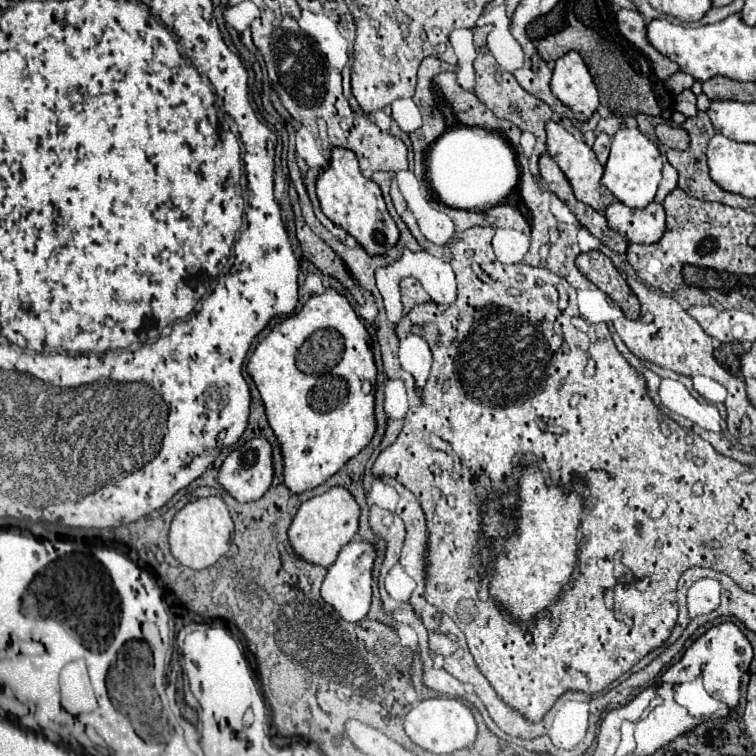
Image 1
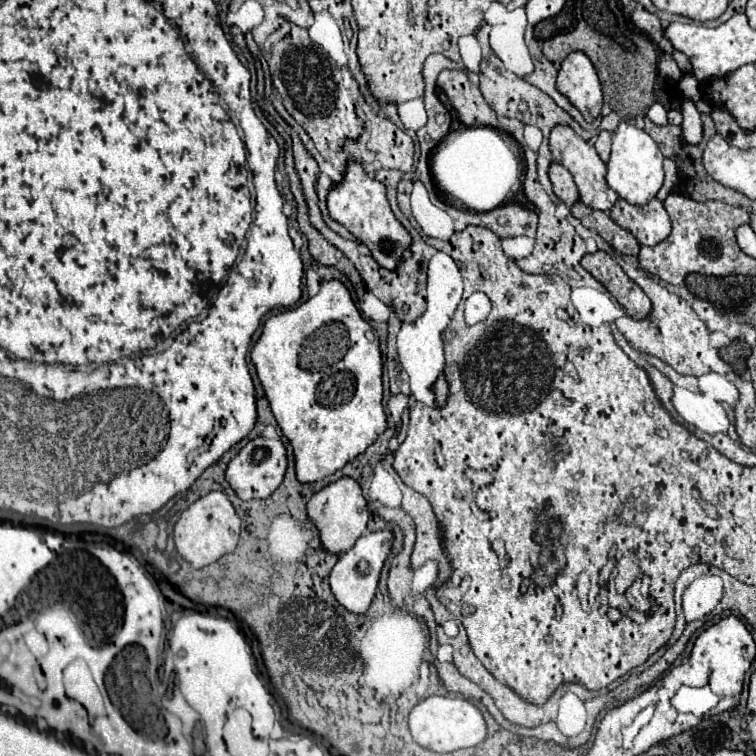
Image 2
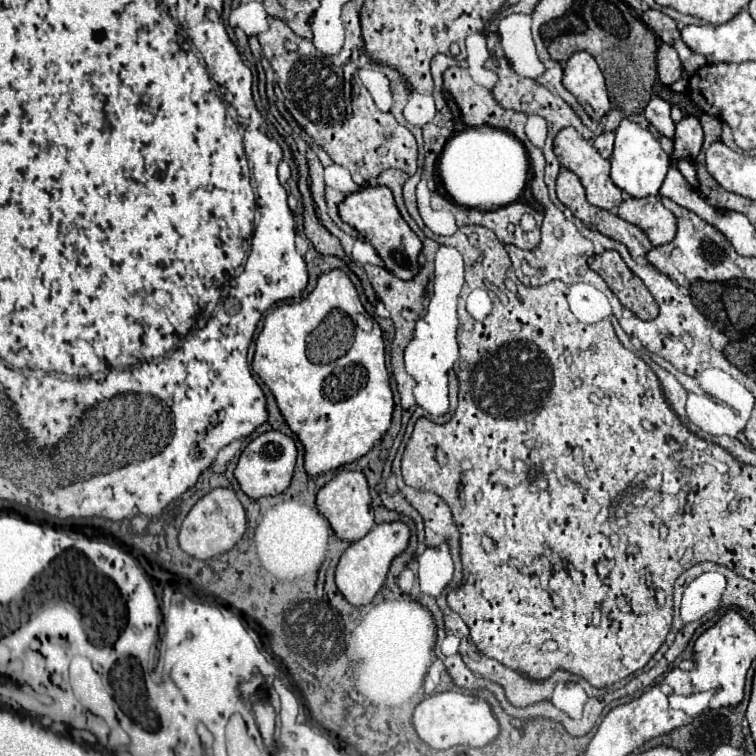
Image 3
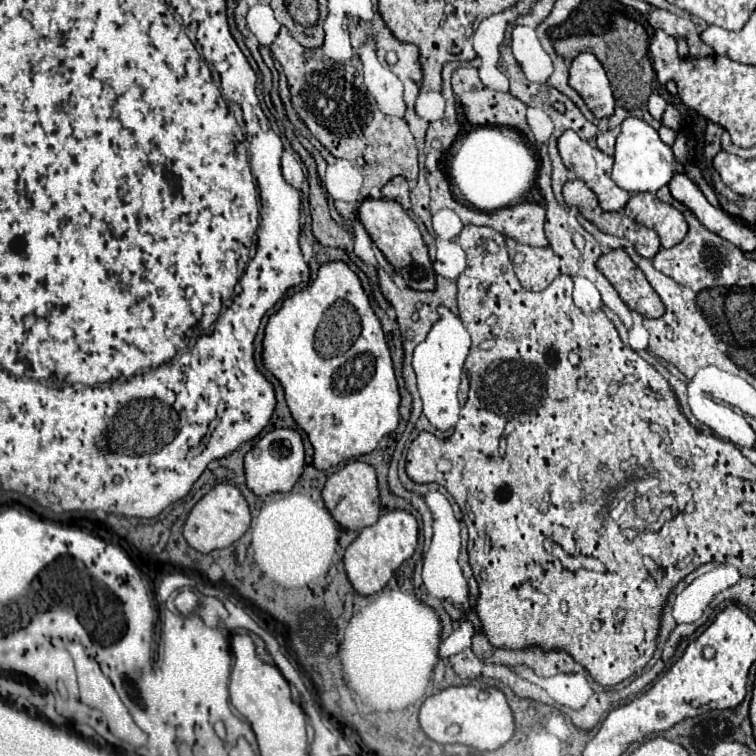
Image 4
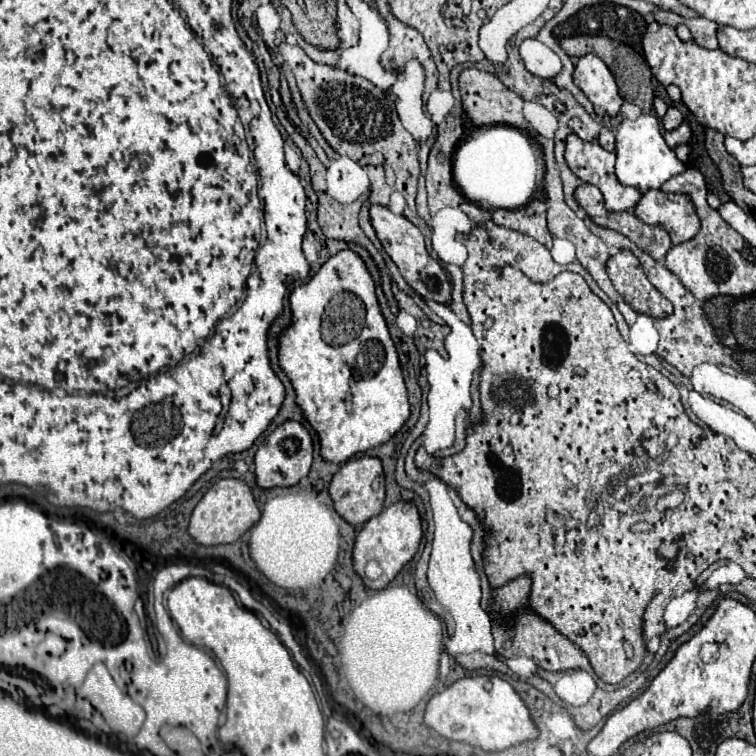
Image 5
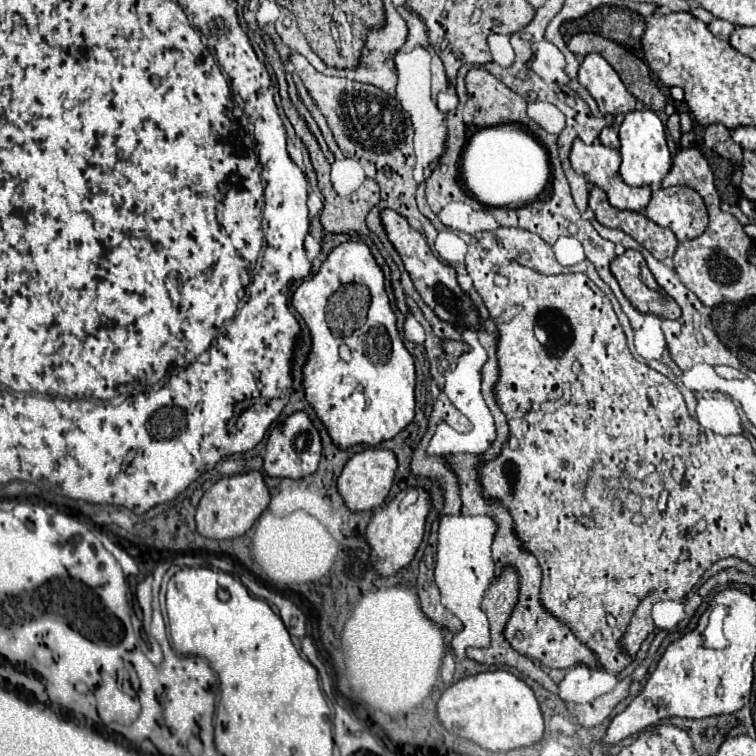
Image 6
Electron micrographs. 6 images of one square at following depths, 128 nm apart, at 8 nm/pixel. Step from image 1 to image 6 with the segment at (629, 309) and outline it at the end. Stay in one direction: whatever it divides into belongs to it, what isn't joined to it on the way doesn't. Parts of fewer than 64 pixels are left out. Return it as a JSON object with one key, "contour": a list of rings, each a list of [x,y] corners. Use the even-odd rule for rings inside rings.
{"contour":[[[626,250],[622,256],[616,256],[610,270],[624,296],[638,312],[654,314],[658,318],[680,318],[680,306],[660,288],[660,284],[656,284],[644,256],[638,250]]]}

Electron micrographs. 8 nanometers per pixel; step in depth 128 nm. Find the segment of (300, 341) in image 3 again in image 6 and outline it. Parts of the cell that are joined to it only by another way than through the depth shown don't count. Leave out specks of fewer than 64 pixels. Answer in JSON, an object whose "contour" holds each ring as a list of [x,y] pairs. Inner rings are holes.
{"contour":[[[364,242],[336,246],[320,272],[296,288],[292,306],[312,334],[312,352],[304,366],[304,392],[334,444],[340,448],[354,444],[374,446],[404,430],[414,418],[416,404],[414,358],[396,330],[396,314],[386,294],[384,272],[376,264],[372,250]],[[348,284],[354,284],[354,292],[342,292]],[[334,292],[338,292],[338,320],[330,330],[326,306]],[[342,344],[352,350],[350,362],[344,362],[338,354]]]}

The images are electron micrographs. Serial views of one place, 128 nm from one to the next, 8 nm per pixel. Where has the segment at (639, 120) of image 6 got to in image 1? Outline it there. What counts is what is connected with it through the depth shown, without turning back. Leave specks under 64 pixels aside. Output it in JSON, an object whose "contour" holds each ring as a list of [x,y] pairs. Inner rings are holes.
{"contour":[[[620,128],[612,136],[612,150],[608,156],[608,162],[604,166],[602,184],[618,198],[622,204],[630,208],[644,208],[648,206],[658,190],[658,184],[662,180],[662,156],[658,146],[648,140],[638,128]]]}

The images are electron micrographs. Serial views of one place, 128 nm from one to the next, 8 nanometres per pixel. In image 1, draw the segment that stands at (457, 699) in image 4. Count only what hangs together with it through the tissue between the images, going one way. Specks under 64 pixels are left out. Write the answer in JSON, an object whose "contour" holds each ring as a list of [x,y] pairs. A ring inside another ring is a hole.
{"contour":[[[428,698],[418,702],[406,716],[404,730],[414,744],[434,754],[450,754],[454,750],[466,748],[476,740],[478,726],[474,714],[466,704],[456,698]]]}

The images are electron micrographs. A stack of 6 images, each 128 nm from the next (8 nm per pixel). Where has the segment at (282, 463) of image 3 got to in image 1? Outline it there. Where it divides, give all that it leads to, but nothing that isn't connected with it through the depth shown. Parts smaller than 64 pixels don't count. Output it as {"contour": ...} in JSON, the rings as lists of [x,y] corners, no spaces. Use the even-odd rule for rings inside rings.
{"contour":[[[252,438],[250,442],[242,444],[234,452],[228,454],[224,460],[220,472],[218,472],[218,482],[228,490],[230,496],[234,496],[238,502],[252,502],[260,500],[266,490],[270,488],[274,480],[274,460],[272,460],[272,444],[266,438]]]}

